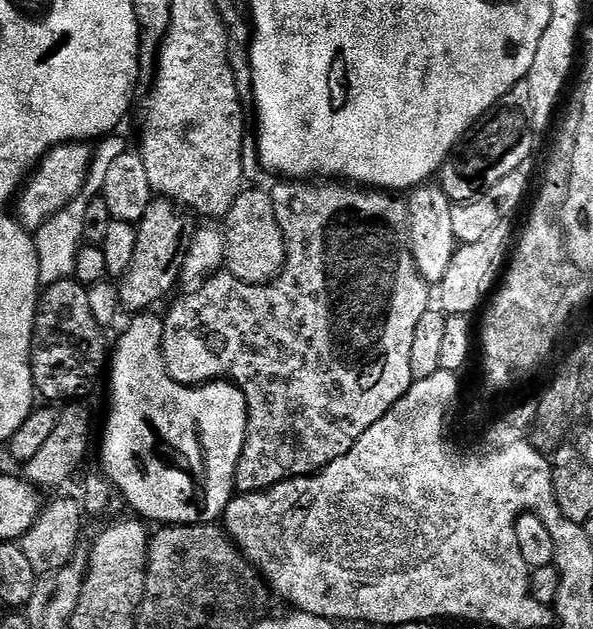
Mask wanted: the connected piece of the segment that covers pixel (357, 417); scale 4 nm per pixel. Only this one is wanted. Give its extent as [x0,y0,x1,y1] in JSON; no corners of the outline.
[162,178,432,493]

